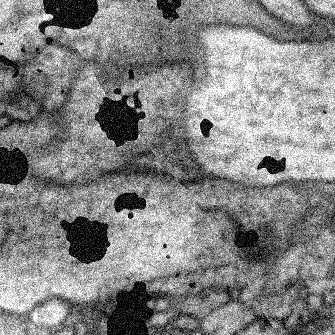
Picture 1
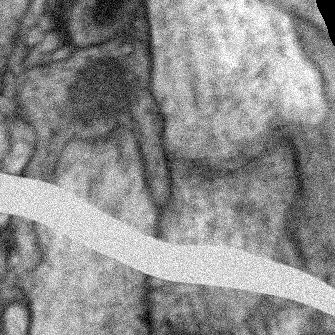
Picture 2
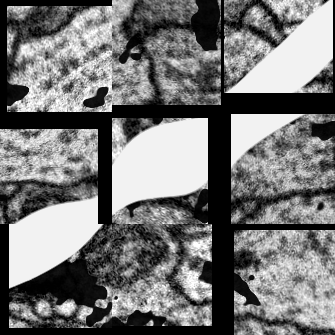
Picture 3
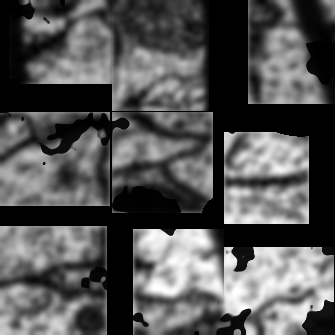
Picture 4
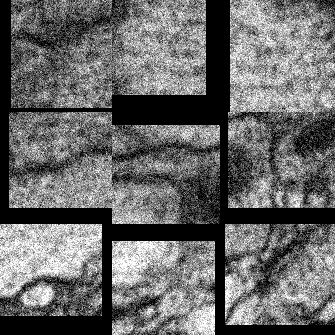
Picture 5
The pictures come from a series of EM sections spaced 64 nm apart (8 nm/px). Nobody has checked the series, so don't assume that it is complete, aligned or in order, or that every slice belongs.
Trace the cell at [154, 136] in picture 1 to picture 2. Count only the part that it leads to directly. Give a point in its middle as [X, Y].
[218, 231]

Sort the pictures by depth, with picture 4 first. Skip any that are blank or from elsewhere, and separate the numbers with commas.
4, 3, 2, 5, 1

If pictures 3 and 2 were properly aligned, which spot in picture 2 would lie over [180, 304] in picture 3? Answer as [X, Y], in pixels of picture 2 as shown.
[47, 176]

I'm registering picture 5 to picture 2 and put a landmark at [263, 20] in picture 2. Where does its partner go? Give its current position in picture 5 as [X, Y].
[245, 12]

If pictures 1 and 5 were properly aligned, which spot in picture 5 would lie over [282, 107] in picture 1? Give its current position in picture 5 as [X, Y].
[240, 53]

